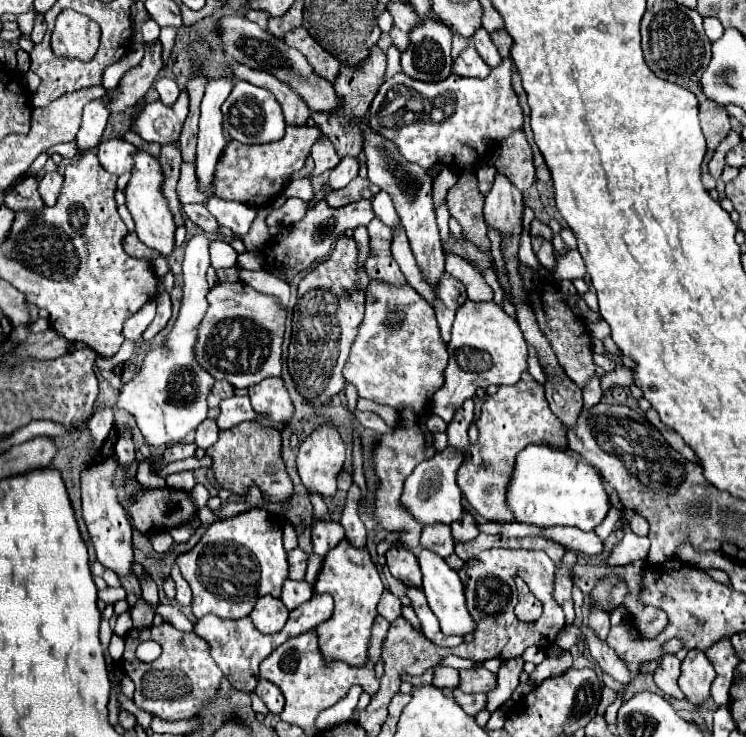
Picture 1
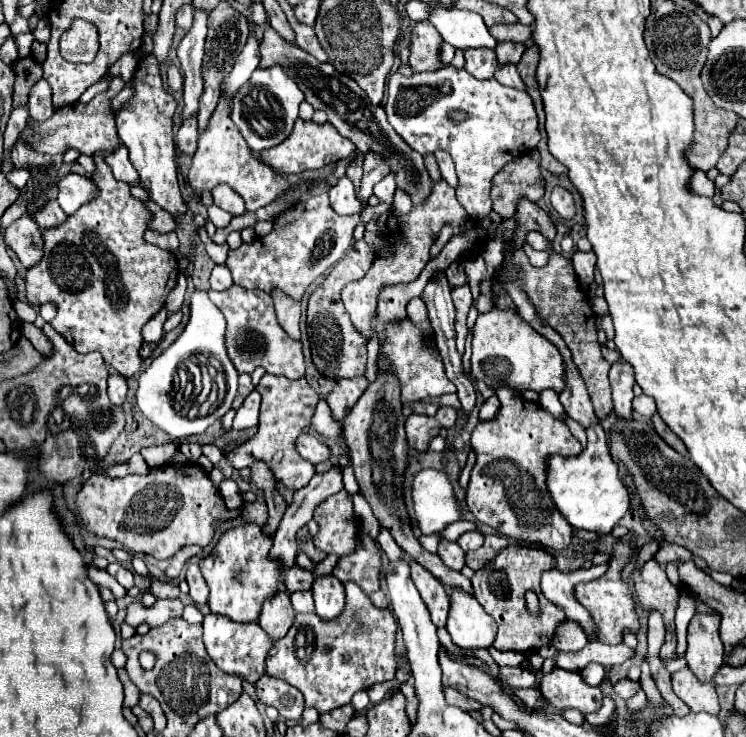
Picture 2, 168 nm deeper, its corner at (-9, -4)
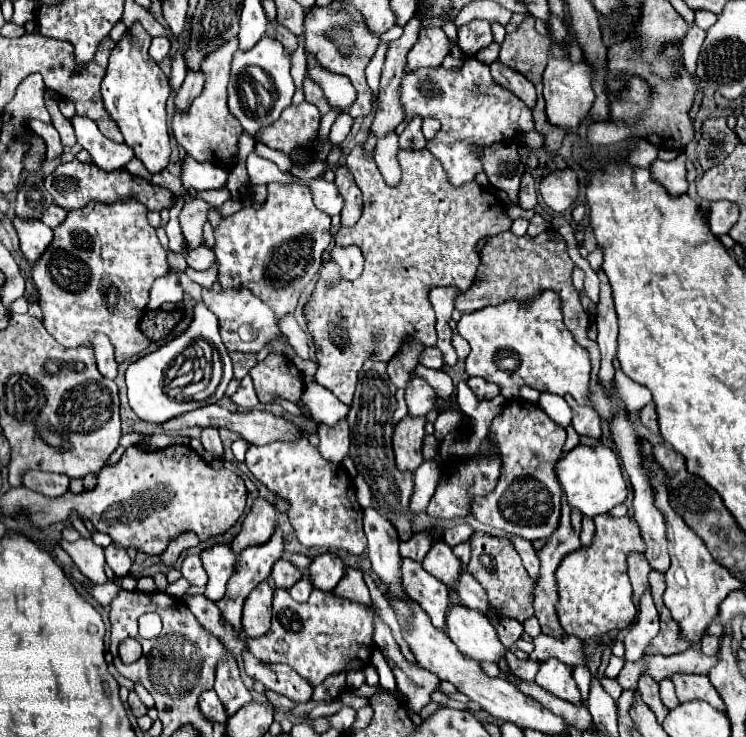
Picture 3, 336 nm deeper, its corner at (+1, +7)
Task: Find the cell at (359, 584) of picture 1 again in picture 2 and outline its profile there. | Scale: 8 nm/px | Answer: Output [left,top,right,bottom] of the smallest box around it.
[332,535,382,595]

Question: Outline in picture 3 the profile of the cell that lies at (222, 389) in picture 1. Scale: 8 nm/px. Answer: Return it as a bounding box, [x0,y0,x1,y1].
[230,352,258,380]

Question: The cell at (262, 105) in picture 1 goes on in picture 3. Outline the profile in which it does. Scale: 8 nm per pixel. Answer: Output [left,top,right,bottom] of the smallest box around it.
[228,36,296,136]

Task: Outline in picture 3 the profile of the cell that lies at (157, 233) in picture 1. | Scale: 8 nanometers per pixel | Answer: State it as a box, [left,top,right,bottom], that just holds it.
[102,22,170,174]

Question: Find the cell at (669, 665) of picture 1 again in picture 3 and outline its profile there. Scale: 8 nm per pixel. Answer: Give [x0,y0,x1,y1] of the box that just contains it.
[672,674,726,712]

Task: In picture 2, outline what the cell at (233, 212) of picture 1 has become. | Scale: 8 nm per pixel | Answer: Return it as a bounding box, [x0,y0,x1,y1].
[212,187,246,217]

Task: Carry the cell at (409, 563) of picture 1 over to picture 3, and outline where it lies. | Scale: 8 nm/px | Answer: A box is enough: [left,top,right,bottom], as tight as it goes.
[400,558,450,630]

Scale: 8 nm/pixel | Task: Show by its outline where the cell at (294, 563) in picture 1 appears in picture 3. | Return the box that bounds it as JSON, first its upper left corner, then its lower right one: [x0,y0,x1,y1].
[270,558,302,590]

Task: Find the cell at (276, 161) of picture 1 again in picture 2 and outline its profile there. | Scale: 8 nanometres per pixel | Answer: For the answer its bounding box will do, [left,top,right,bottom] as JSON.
[258,119,356,173]

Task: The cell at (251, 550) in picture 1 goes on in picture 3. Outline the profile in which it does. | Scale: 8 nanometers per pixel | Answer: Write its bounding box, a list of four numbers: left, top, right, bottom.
[200,544,238,602]

